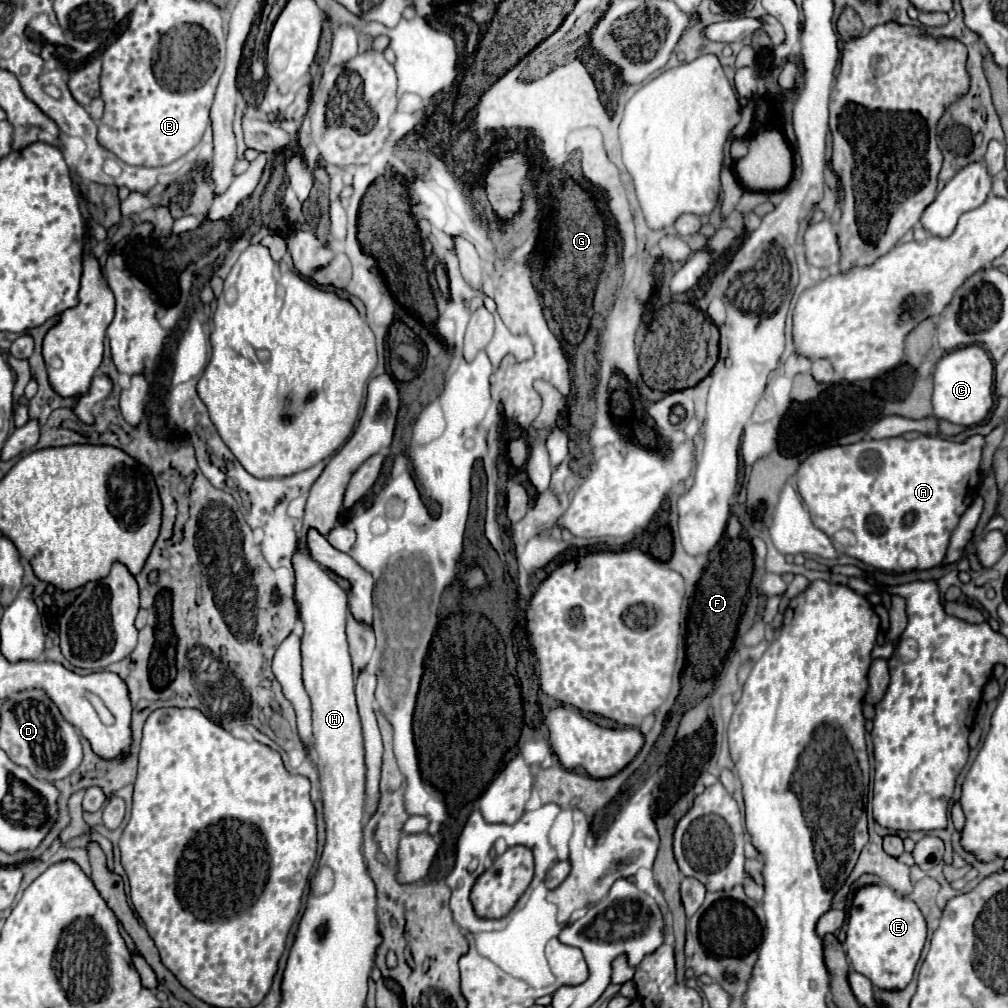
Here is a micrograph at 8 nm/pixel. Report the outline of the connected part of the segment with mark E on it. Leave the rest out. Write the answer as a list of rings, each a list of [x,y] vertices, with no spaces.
[[[876,884],[860,888],[854,896],[846,926],[846,954],[856,972],[872,980],[876,988],[904,988],[914,974],[926,942],[926,922],[918,906],[894,894],[892,888]]]

